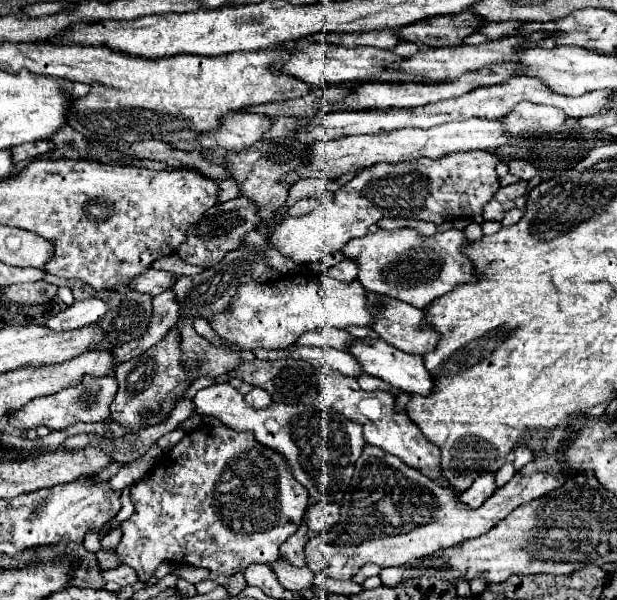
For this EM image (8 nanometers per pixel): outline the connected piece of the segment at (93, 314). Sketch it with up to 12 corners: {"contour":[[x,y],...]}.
{"contour":[[97,298],[75,302],[45,326],[67,332],[95,324],[107,314]]}

